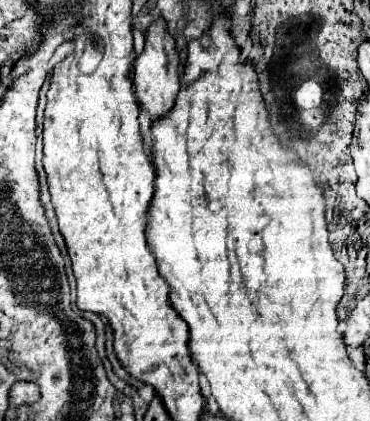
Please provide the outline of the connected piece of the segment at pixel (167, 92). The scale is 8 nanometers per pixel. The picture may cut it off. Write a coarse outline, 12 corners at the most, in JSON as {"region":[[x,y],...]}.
{"region":[[163,19],[135,63],[137,101],[157,121],[179,93],[179,57]]}

